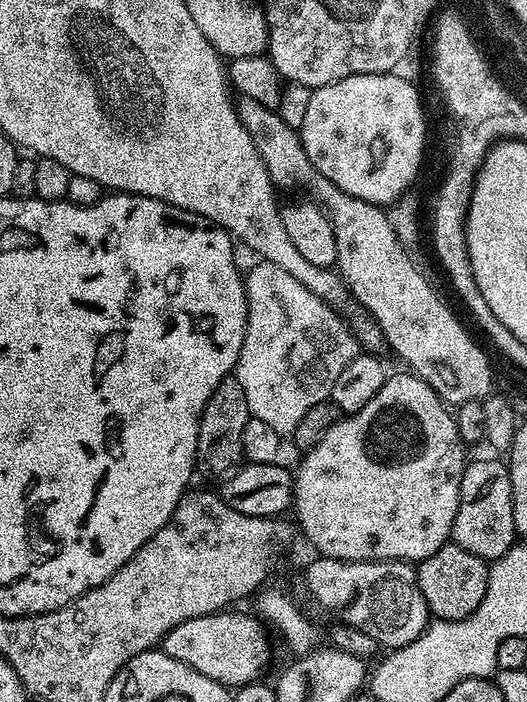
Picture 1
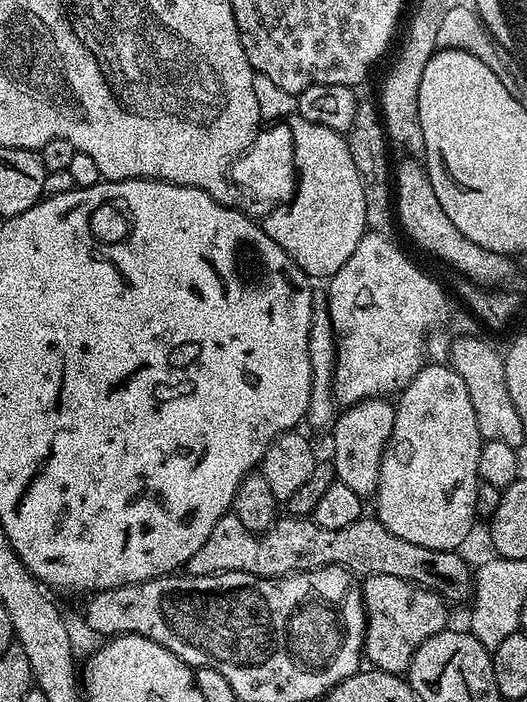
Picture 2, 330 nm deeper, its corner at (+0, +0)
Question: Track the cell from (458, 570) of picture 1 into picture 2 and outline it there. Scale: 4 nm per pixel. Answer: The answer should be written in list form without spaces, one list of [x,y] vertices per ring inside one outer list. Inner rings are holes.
[[[374,574],[362,580],[364,594],[364,613],[368,615],[368,625],[364,631],[364,656],[373,669],[382,672],[407,673],[410,662],[414,658],[414,650],[426,642],[434,634],[445,631],[448,624],[448,608],[444,597],[428,588],[417,588],[402,578],[394,578],[394,574]]]

